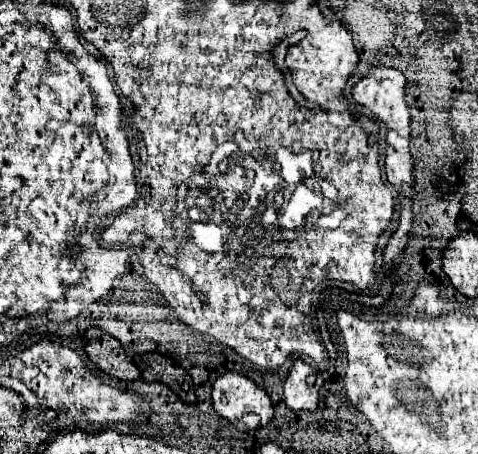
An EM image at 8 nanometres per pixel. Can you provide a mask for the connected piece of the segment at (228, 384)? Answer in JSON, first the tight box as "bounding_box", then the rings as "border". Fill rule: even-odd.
{"bounding_box":[212,373,274,429],"border":[[[228,373],[214,381],[212,405],[220,417],[228,419],[238,429],[244,429],[244,413],[260,415],[262,425],[268,425],[274,417],[274,407],[268,393],[240,373]]]}

